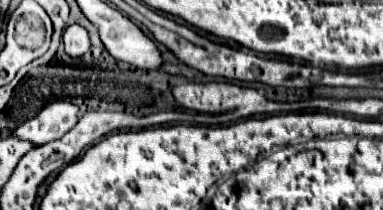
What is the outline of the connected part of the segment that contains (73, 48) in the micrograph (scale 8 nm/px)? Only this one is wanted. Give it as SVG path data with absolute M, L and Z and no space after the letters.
M79 24L69 26L63 34L63 46L65 46L65 54L69 54L71 58L81 58L89 50L87 30Z

